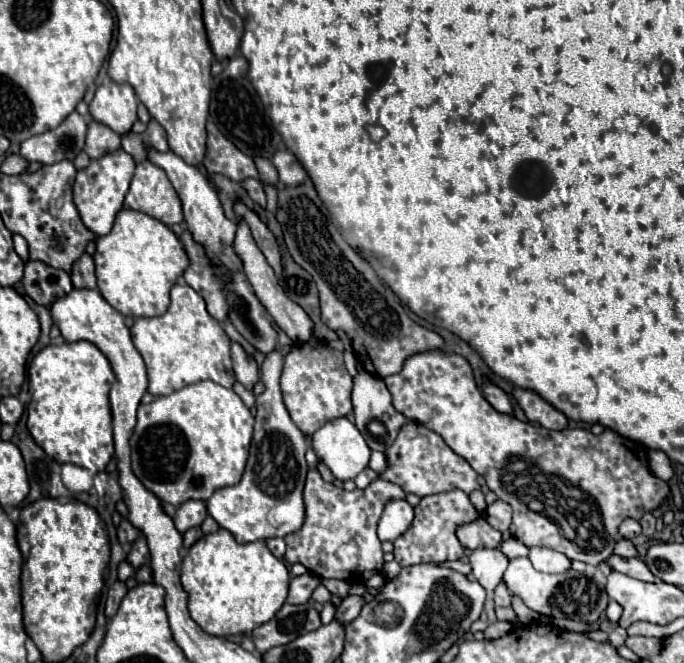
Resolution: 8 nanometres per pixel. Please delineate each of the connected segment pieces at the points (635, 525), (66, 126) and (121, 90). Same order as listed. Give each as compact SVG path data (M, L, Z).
M625 518L621 522L621 526L619 526L619 534L623 538L629 538L631 540L631 538L635 538L635 536L641 534L641 524L637 520L633 520L633 518Z
M71 112L57 128L43 132L43 136L31 136L21 144L21 156L29 162L39 162L43 166L69 160L73 162L79 152L85 150L87 120Z
M115 82L99 86L89 104L89 116L121 136L131 132L131 126L137 122L137 98L133 88Z

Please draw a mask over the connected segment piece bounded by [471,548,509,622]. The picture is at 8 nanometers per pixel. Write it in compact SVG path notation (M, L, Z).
M475 550L471 554L471 568L473 568L473 576L477 578L477 582L487 590L487 602L485 602L485 612L489 616L489 622L495 622L495 604L493 604L493 590L495 586L501 584L503 580L503 572L507 570L509 558L499 550Z

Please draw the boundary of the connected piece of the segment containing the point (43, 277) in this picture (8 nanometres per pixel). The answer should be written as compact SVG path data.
M27 262L23 286L27 296L45 308L51 308L57 298L67 296L73 290L71 276L67 272L41 262Z

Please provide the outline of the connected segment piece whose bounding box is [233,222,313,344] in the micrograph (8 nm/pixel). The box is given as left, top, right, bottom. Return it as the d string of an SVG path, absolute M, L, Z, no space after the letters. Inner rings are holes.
M245 222L239 224L237 228L237 234L235 234L235 252L239 254L239 258L243 260L243 268L245 268L245 274L247 274L247 280L251 282L257 298L263 302L263 306L267 308L267 312L271 314L271 318L277 322L277 326L295 342L295 344L303 344L303 342L309 342L313 338L311 330L311 318L307 318L307 314L303 314L303 308L301 306L295 306L295 302L291 302L291 298L287 298L287 294L283 294L283 288L277 284L277 276L275 272L271 270L271 266L267 264L267 260L263 258L261 250L257 248L257 244L253 242L253 236L251 236L251 230Z

